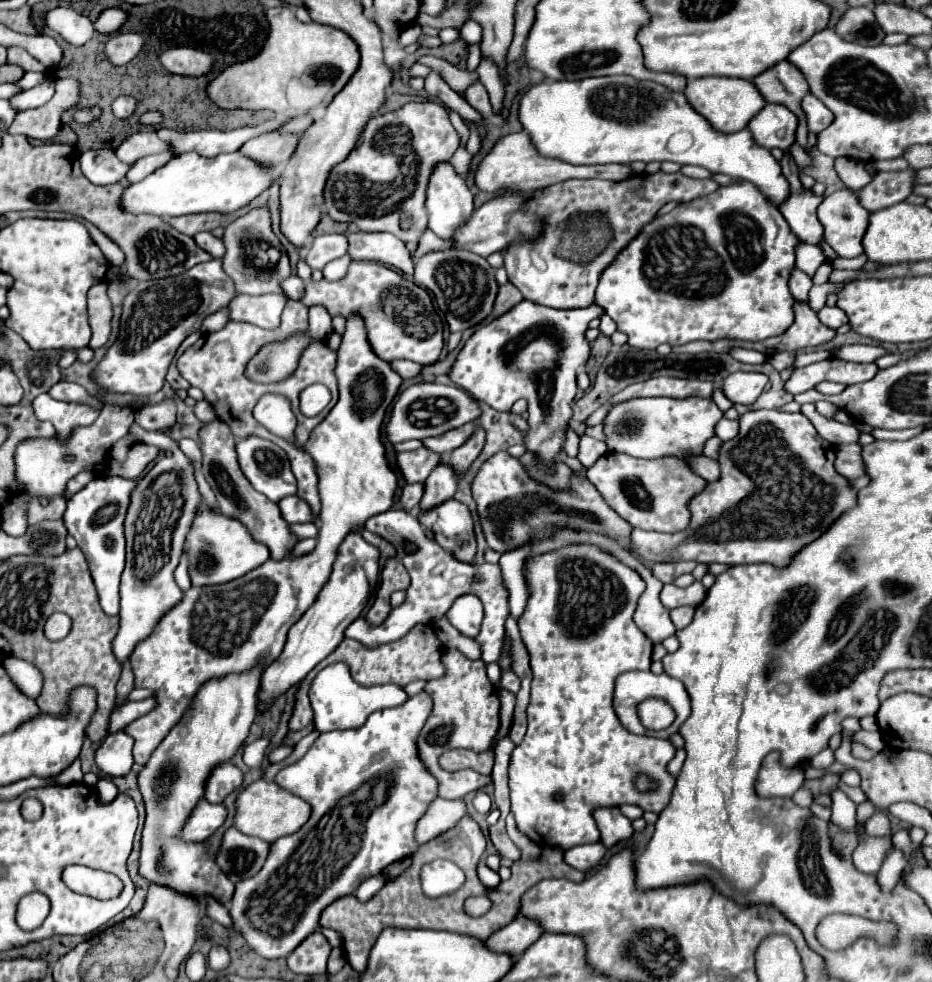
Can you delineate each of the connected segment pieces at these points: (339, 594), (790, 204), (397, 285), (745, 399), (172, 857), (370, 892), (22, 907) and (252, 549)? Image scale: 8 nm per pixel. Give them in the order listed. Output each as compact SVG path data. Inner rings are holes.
M350 534L344 540L344 546L340 546L338 558L334 562L334 570L328 582L322 586L316 602L290 628L284 652L262 674L262 686L258 692L260 700L266 700L266 702L274 700L284 690L298 684L318 662L322 662L344 640L344 630L362 614L368 602L370 582L378 580L378 574L380 574L378 560L380 560L380 550L368 544L360 534Z
M804 190L800 194L790 192L790 196L780 204L780 212L786 218L788 226L796 236L800 236L806 244L818 244L822 236L822 224L816 216L816 208L824 198L814 194L812 190Z
M352 262L348 274L340 280L310 280L300 302L304 302L308 308L324 306L332 318L340 314L344 318L360 316L364 320L366 338L372 352L376 352L376 356L386 362L404 358L422 366L430 366L440 358L444 346L442 320L436 314L428 292L402 278L388 266L382 266L378 262Z
M734 372L724 378L722 392L732 404L754 404L768 382L760 372Z
M260 668L244 672L244 676L224 676L224 680L210 680L196 694L196 704L186 712L184 720L152 752L150 760L138 772L138 788L146 804L146 824L142 830L140 876L152 884L160 884L194 896L200 906L212 896L228 904L234 894L234 884L220 870L204 842L184 842L178 832L186 824L196 804L204 798L204 788L210 772L230 760L244 744L250 726L256 718L256 692L260 682Z
M382 874L372 876L372 878L368 878L368 880L364 880L364 882L360 884L360 888L356 890L356 898L362 900L362 902L366 902L366 900L370 900L382 886L384 886L384 876L382 876Z
M32 892L18 902L16 922L22 930L34 930L48 916L48 898L40 892Z
M208 508L200 510L198 518L194 520L188 532L186 544L192 586L214 586L236 580L270 558L268 548L264 548L264 544L256 544L256 540L248 536L248 530L238 520L228 520L220 512L212 512Z

